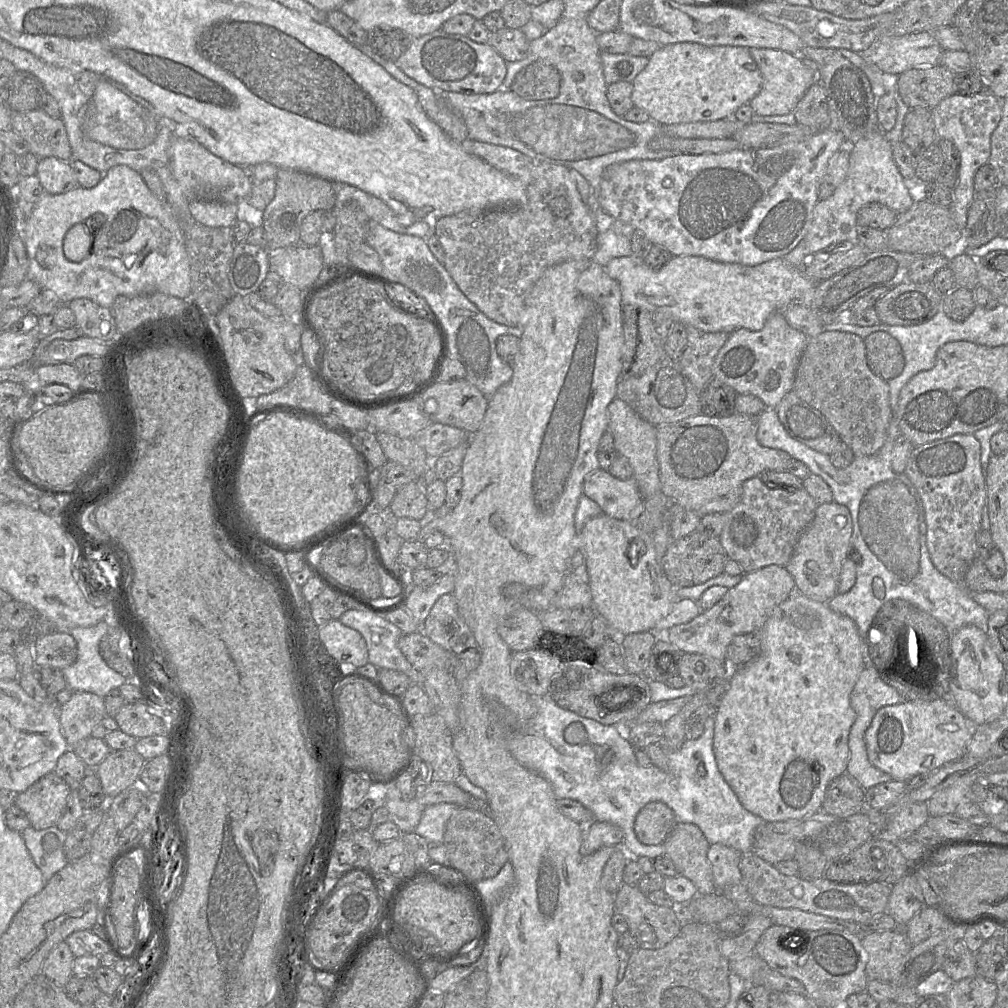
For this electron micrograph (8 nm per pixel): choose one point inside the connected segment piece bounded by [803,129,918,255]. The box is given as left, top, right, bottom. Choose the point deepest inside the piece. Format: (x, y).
(873, 177)

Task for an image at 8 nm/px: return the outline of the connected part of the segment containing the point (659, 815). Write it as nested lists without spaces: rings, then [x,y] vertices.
[[[663,802],[646,804],[637,814],[634,831],[638,840],[645,845],[663,844],[676,825],[673,811]]]

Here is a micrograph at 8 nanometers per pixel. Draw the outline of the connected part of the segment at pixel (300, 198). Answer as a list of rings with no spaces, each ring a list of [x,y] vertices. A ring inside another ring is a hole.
[[[279,168],[278,172],[275,177],[275,182],[276,182],[276,189],[275,189],[275,195],[272,201],[266,206],[266,208],[263,211],[263,228],[265,230],[265,235],[266,235],[266,247],[265,249],[269,252],[269,257],[270,257],[270,252],[275,252],[278,249],[283,249],[285,247],[290,247],[290,246],[296,246],[296,245],[301,245],[300,244],[300,228],[303,220],[305,217],[310,214],[313,211],[328,211],[332,210],[336,204],[336,196],[333,190],[332,186],[332,181],[324,179],[322,177],[312,175],[306,172],[298,171],[298,170],[291,170],[291,169],[286,169],[286,168]]]

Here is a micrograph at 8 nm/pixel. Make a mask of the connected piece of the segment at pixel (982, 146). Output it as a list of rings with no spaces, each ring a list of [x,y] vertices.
[[[956,92],[931,109],[931,113],[936,127],[937,140],[947,139],[953,142],[960,153],[958,183],[953,189],[953,203],[950,210],[961,237],[967,223],[968,209],[974,198],[974,176],[977,170],[989,161],[991,136],[1002,117],[1002,100],[991,93],[965,95]]]

